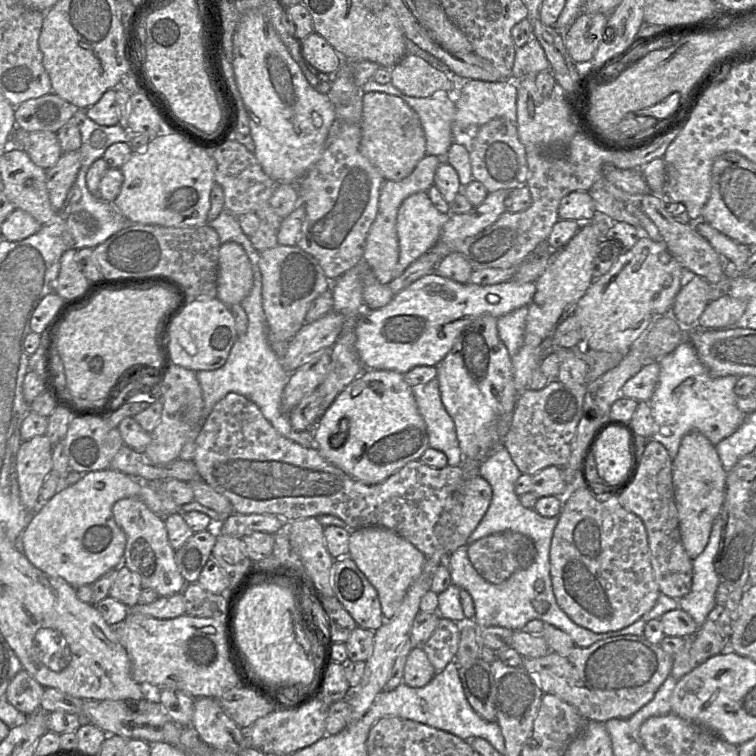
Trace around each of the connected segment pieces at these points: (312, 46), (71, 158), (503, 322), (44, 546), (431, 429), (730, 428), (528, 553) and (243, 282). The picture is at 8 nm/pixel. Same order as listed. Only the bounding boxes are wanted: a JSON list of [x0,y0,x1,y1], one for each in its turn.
[[304,32,343,73],[46,150,81,212],[497,306,528,357],[21,468,162,588],[413,377,464,466],[648,340,746,459],[467,530,537,584],[217,242,253,306]]

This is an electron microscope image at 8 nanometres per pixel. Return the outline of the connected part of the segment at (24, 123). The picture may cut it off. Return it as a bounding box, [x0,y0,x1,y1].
[15,92,74,133]

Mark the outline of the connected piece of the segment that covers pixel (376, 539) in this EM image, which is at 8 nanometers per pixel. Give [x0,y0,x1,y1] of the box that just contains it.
[349,526,427,621]

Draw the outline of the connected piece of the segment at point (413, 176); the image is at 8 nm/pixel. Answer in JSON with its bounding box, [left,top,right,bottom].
[362,155,442,284]

